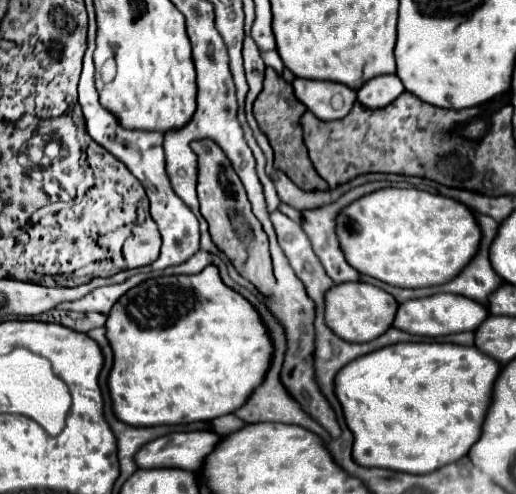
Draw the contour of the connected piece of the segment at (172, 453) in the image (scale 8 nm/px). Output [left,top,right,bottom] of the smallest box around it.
[134,431,218,471]

